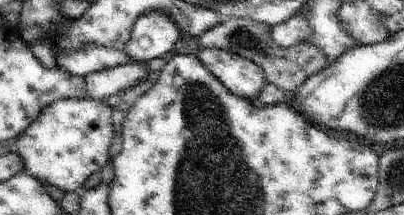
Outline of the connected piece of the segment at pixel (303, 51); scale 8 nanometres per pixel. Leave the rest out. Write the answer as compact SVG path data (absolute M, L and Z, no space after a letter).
M252 18L224 19L220 24L212 26L198 37L197 48L212 48L212 50L218 48L218 50L226 50L254 62L256 66L260 66L264 70L267 83L274 84L290 95L312 74L326 68L328 60L316 46L312 46L308 42L302 42L302 44L296 44L290 48L279 47L270 38L273 28L274 26L268 26L262 22L254 22Z

